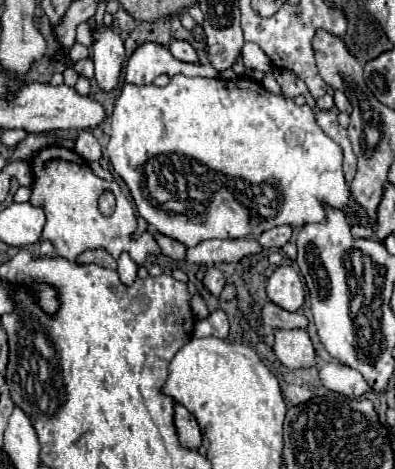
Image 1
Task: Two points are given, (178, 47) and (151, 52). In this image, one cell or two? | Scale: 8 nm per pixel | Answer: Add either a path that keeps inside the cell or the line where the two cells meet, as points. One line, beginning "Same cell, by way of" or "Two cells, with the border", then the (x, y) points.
Two cells, with the border (168, 46), (170, 53), (180, 61), (199, 63), (201, 60)

